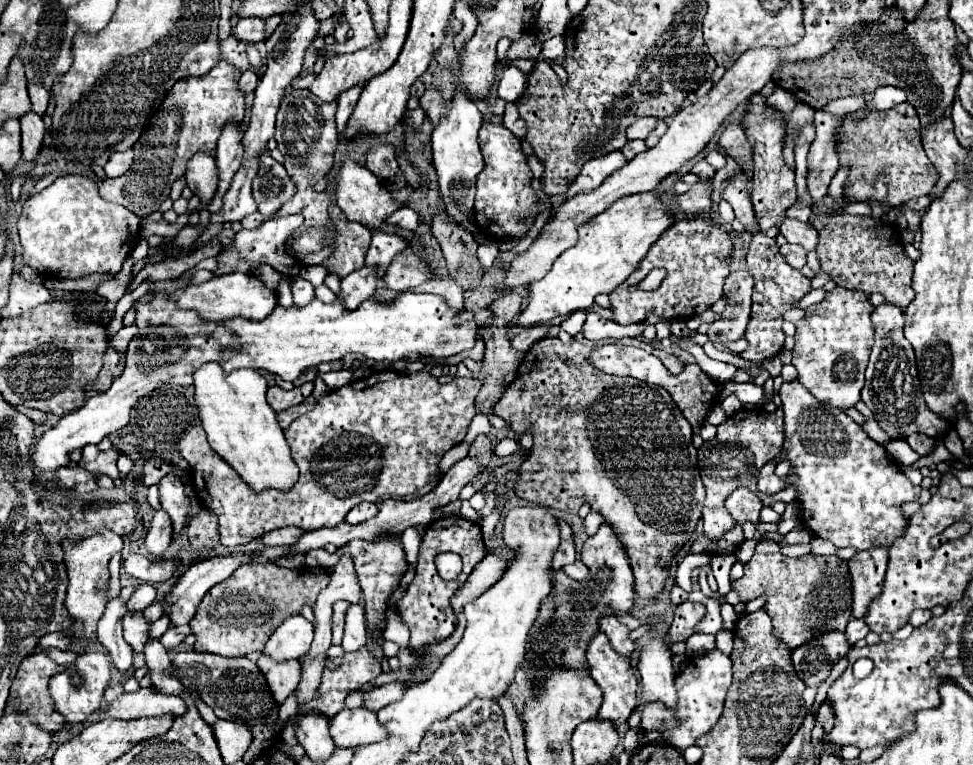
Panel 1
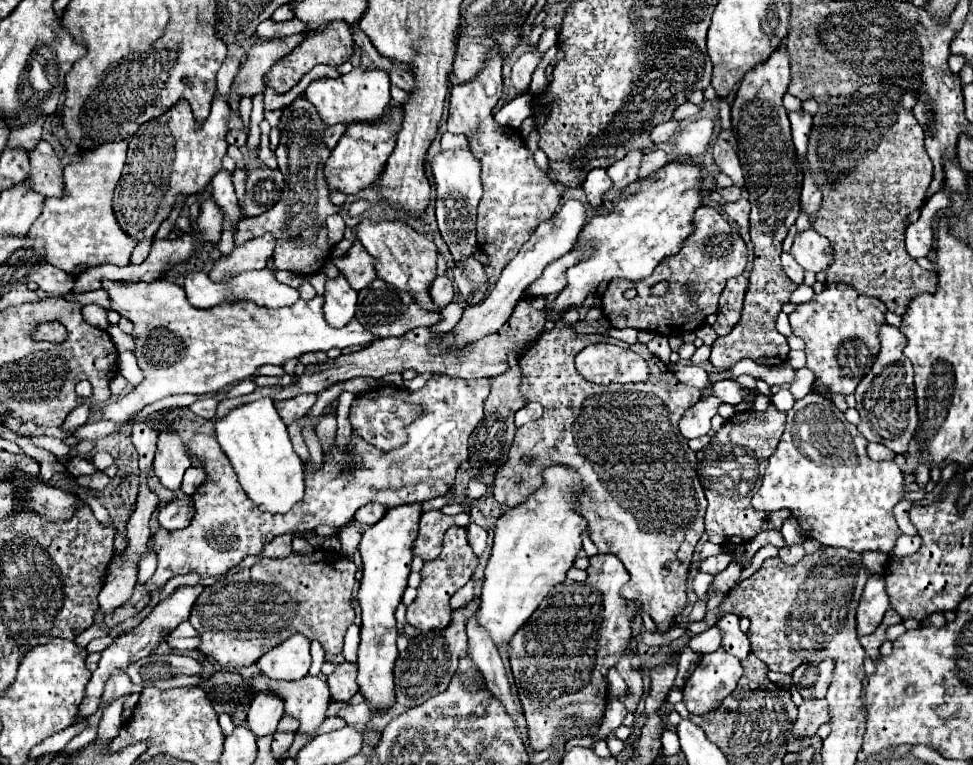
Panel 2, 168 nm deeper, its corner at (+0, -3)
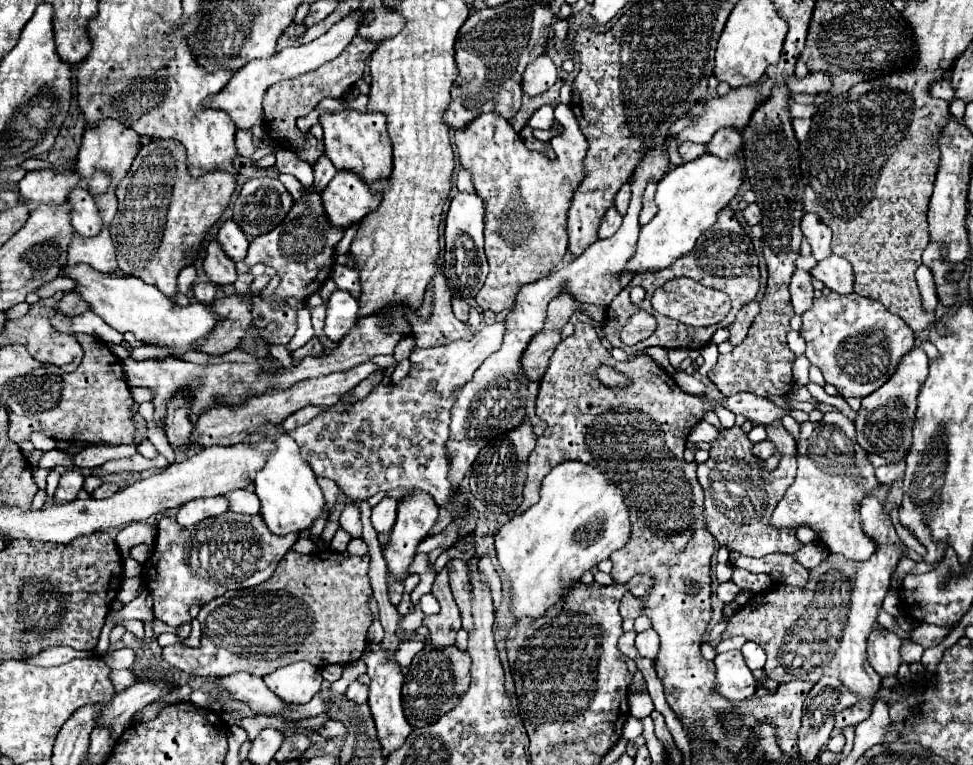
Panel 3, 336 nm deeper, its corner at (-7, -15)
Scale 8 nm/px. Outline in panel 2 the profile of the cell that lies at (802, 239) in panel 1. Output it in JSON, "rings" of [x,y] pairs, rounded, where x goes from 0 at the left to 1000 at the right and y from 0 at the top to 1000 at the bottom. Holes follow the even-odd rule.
{"rings":[[[835,298],[816,308],[812,332],[822,342],[826,353],[835,353],[835,356],[849,353],[855,345],[855,322],[851,311],[847,311]]]}

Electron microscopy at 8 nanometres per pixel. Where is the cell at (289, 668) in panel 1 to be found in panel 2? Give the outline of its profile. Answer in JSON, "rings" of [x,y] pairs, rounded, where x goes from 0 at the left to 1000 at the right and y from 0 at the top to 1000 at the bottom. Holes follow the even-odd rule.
{"rings":[[[265,907],[257,920],[253,949],[263,965],[275,962],[284,957],[284,949],[290,936],[292,936],[292,920],[288,912],[280,907]]]}

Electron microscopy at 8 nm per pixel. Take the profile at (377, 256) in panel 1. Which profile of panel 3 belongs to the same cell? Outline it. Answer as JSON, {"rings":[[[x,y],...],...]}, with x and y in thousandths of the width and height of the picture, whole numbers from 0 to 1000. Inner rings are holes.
{"rings":[[[344,345],[342,366],[346,376],[361,382],[365,390],[371,387],[371,366],[369,366],[369,348],[350,348]]]}

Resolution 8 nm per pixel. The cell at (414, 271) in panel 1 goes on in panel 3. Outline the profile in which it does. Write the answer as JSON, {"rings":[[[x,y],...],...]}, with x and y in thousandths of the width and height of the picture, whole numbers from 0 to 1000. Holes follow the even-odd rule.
{"rings":[[[466,390],[466,392],[464,392],[464,397],[466,397],[466,410],[468,410],[474,421],[480,421],[482,397],[480,397],[476,390]]]}

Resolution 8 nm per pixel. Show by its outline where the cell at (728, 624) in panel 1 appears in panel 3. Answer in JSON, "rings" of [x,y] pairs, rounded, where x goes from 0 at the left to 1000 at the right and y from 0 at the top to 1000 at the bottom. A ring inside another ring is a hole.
{"rings":[[[768,839],[762,847],[762,852],[764,852],[764,860],[772,876],[780,876],[786,871],[786,852],[776,839]]]}

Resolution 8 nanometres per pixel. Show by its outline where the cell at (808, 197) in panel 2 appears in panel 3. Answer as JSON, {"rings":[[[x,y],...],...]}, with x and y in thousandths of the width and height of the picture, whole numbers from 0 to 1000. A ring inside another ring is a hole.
{"rings":[[[829,277],[825,282],[823,301],[836,324],[838,340],[846,340],[848,335],[854,332],[854,298],[850,293],[846,293],[838,277]]]}

